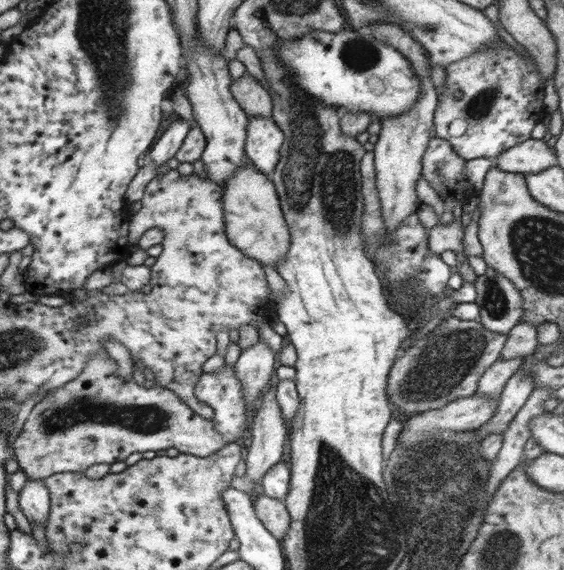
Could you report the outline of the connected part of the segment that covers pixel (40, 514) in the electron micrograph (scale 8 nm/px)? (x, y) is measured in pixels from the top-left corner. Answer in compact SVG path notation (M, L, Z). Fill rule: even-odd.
M28 479L19 492L18 503L30 524L41 524L46 528L51 516L51 494L44 479Z

